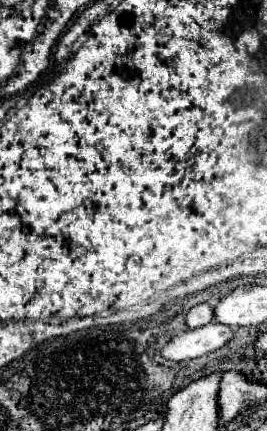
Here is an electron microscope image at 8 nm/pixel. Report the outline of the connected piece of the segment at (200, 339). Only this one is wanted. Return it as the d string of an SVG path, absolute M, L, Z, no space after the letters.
M207 323L197 329L187 329L181 335L175 335L161 347L163 359L169 361L187 361L211 353L223 347L233 337L233 331L221 323Z

